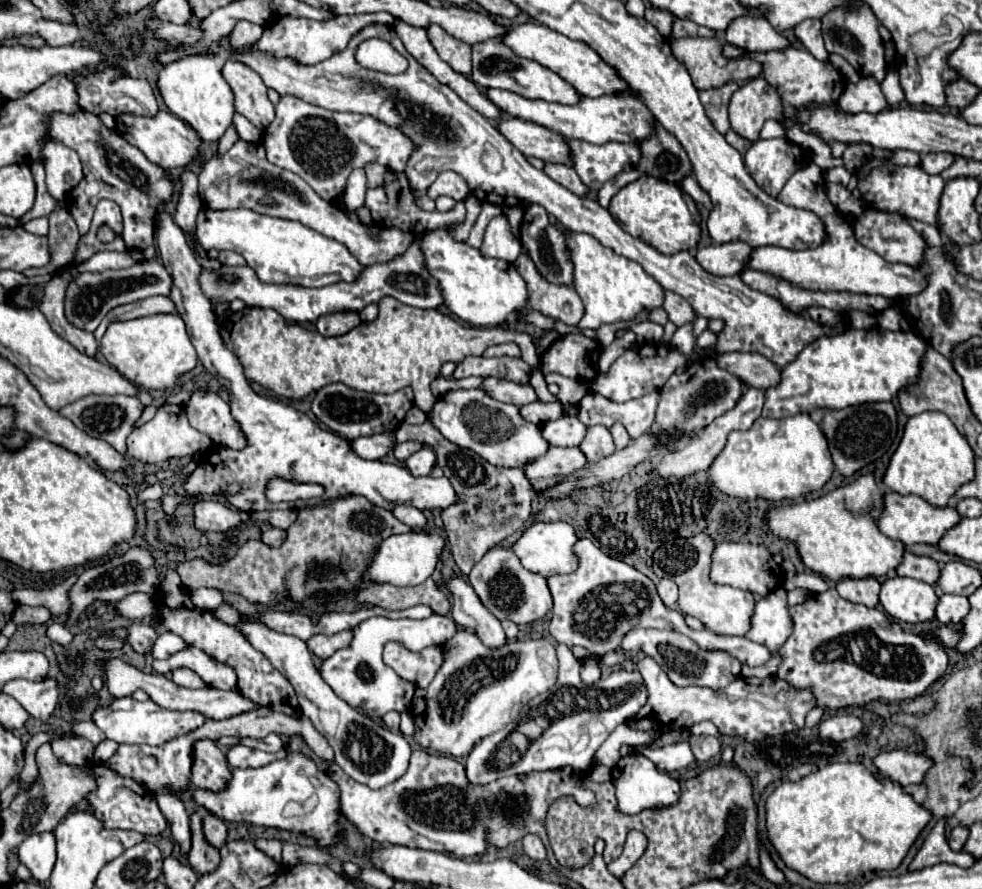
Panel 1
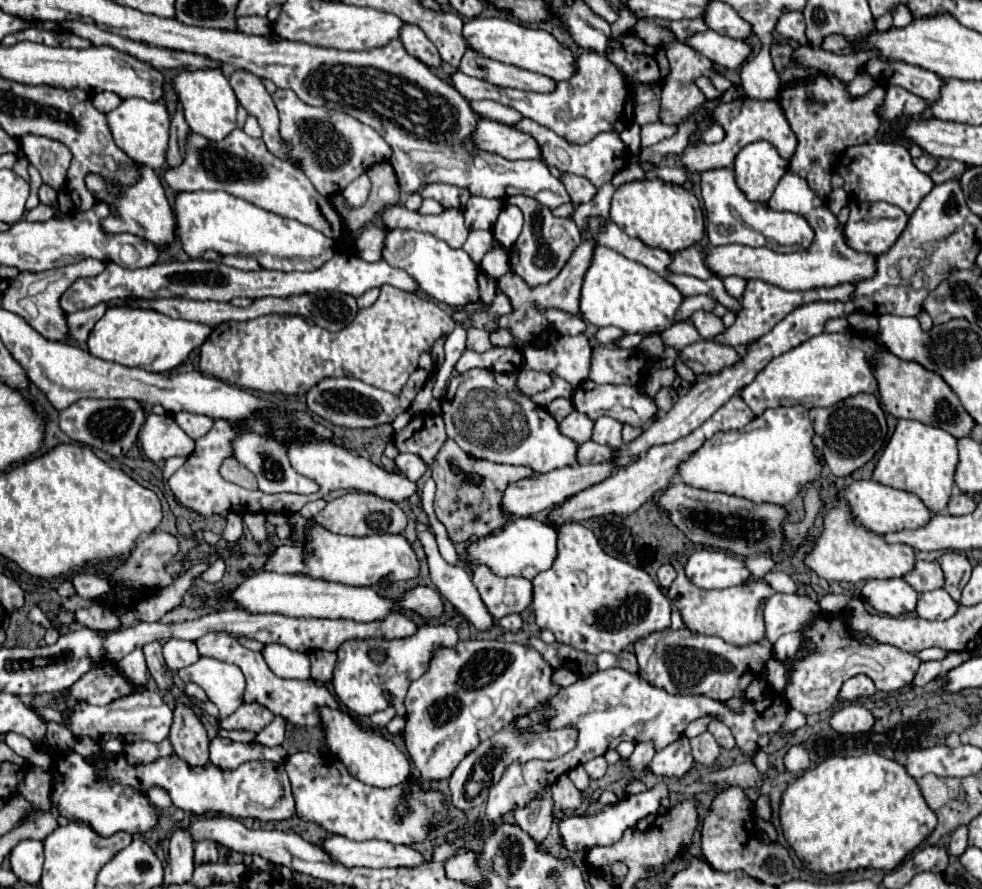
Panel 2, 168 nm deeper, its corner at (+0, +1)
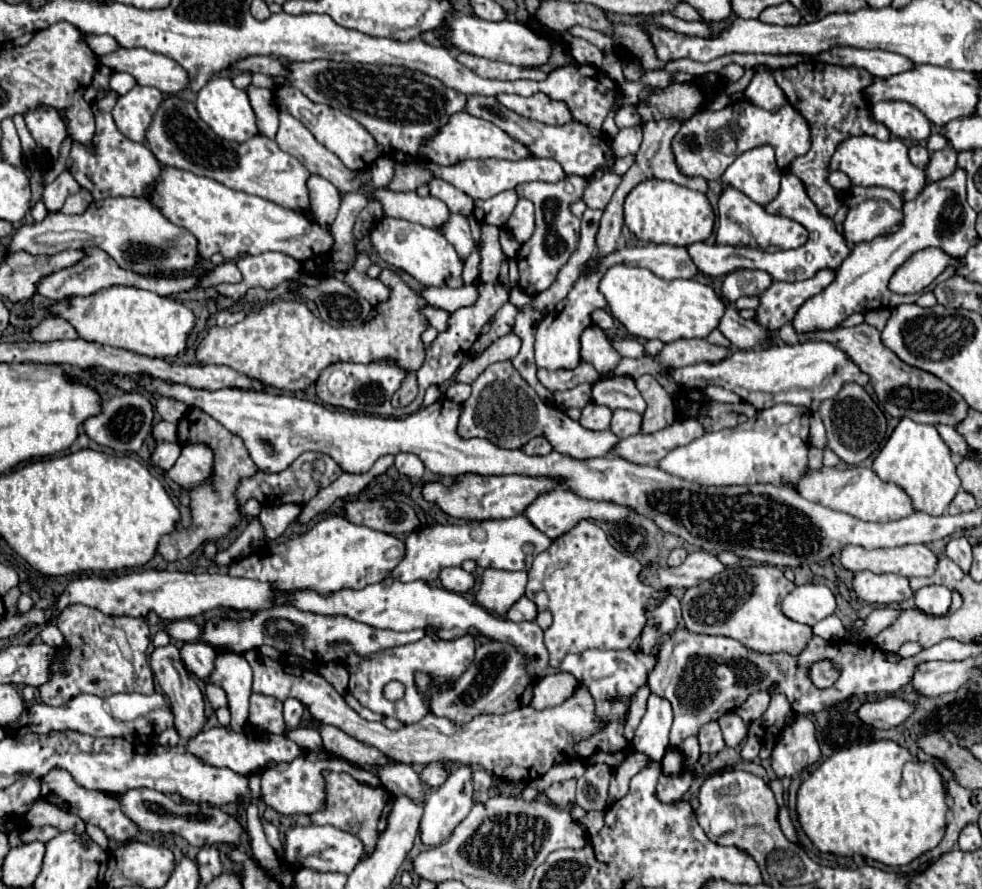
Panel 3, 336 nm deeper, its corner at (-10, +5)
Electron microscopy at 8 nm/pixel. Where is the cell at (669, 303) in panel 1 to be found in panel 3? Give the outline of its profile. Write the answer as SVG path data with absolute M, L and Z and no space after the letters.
M726 306L724 316L720 318L718 330L730 340L734 348L740 348L740 350L750 350L758 344L764 344L766 338L772 336L772 332L764 330L754 320L740 318L738 310L732 306Z

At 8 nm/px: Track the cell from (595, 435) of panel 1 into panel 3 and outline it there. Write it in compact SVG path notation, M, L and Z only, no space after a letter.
M614 410L610 432L618 438L628 438L628 436L640 432L640 424L642 424L642 416L638 412Z

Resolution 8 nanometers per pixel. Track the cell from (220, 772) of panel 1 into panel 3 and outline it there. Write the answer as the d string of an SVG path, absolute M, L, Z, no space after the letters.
M168 644L168 646L162 646L162 648L156 648L150 656L150 668L162 688L162 692L168 696L170 700L170 708L174 712L174 728L178 730L180 738L184 742L192 740L192 736L198 736L202 730L204 730L204 724L206 724L206 714L204 714L204 696L202 692L198 690L192 674L186 670L182 658L180 658L180 652L174 644Z

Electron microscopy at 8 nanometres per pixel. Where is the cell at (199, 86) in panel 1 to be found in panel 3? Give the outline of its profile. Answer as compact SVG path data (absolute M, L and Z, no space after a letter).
M212 76L208 80L208 84L196 96L196 110L198 110L200 118L224 140L244 142L258 132L256 130L256 116L250 106L248 94L244 90L238 90L228 76Z

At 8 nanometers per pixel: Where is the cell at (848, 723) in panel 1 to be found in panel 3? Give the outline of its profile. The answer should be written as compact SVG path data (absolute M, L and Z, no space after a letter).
M890 696L890 698L878 700L878 702L862 704L858 710L858 716L868 726L888 730L888 728L902 724L912 714L912 710L914 710L914 706L910 702L904 702L902 698Z

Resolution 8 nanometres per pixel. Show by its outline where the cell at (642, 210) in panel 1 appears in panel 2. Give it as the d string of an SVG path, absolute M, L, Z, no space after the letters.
M654 178L654 180L638 180L638 182L630 182L630 184L624 184L622 188L618 188L614 192L610 220L614 224L618 224L628 236L634 236L634 238L642 240L646 246L660 248L660 250L664 250L668 254L680 252L684 248L690 248L690 246L698 244L702 240L702 236L704 236L704 216L702 216L698 198L692 192L684 190L682 186L666 184L664 180L658 180L658 178Z

